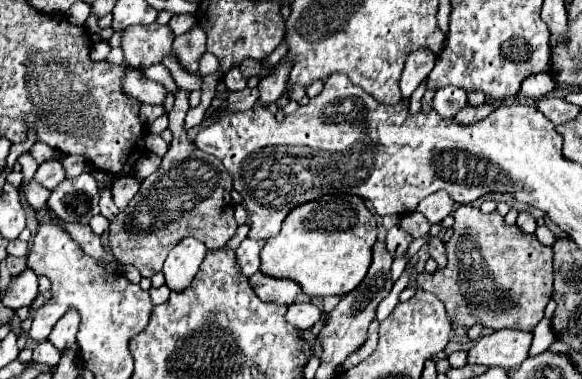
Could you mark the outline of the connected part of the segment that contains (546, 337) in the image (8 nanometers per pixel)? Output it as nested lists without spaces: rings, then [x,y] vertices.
[[[550,299],[550,303],[546,305],[546,315],[544,319],[536,325],[534,329],[534,341],[532,341],[532,349],[530,349],[530,355],[538,355],[542,351],[546,351],[552,343],[554,343],[554,333],[552,333],[552,327],[550,327],[550,319],[552,319],[552,313],[556,309],[556,301]]]

